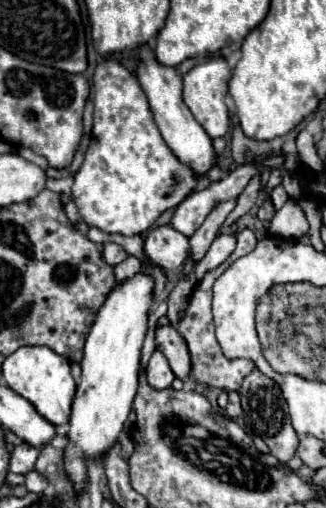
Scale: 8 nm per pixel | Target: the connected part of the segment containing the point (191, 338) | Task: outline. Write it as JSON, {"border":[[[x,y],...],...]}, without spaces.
{"border":[[[244,229],[238,233],[238,245],[234,249],[234,253],[222,263],[218,265],[216,269],[208,271],[202,281],[196,285],[192,297],[190,297],[190,303],[188,303],[188,309],[184,311],[184,317],[178,321],[176,329],[178,333],[184,337],[184,341],[188,343],[188,349],[190,349],[190,359],[192,359],[192,369],[190,369],[190,379],[196,381],[196,383],[204,383],[204,385],[210,385],[210,387],[218,387],[218,389],[224,389],[224,391],[238,391],[240,385],[242,385],[242,379],[248,375],[248,371],[254,369],[254,363],[252,361],[230,361],[224,357],[224,353],[220,351],[220,345],[216,343],[216,335],[214,335],[214,321],[212,321],[212,315],[210,315],[210,303],[212,303],[212,285],[214,281],[240,257],[248,255],[250,251],[254,251],[258,239],[256,235],[250,231],[250,229]]]}

